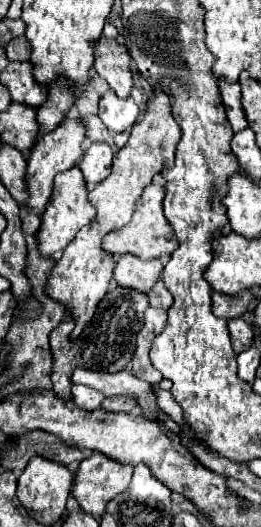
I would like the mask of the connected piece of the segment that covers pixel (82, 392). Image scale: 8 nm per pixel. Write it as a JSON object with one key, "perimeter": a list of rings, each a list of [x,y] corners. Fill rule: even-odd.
{"perimeter":[[[73,386],[73,402],[79,406],[79,408],[85,408],[85,410],[97,410],[101,406],[101,402],[105,400],[105,396],[89,386]]]}

